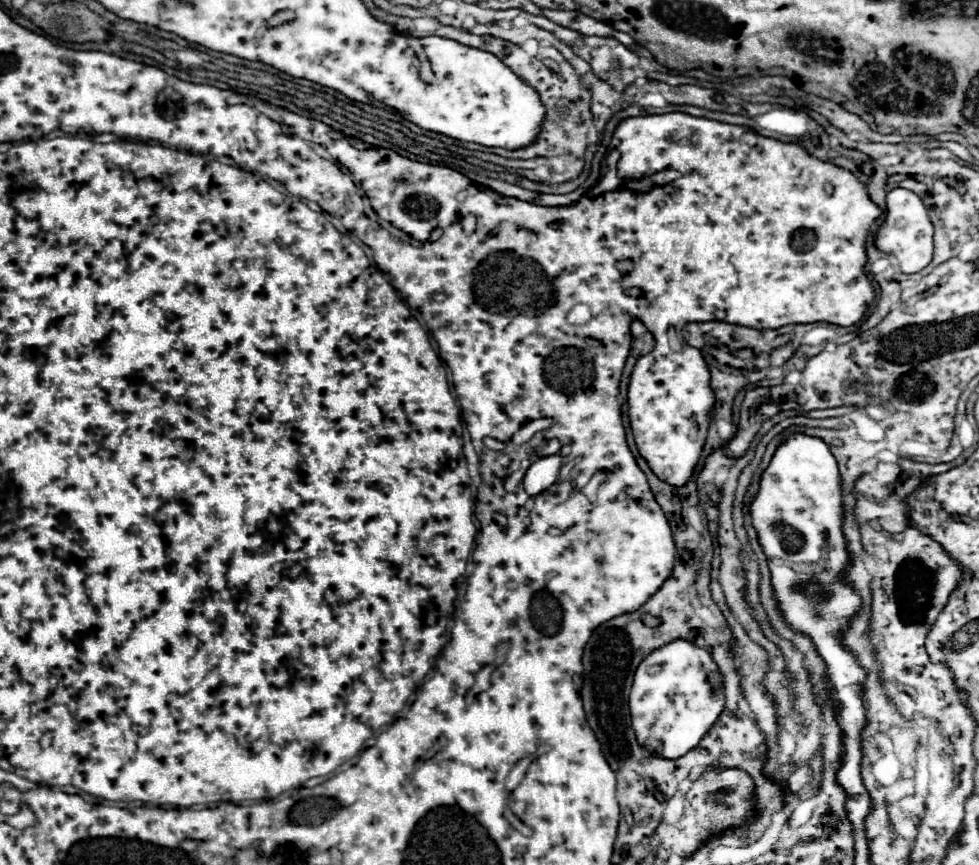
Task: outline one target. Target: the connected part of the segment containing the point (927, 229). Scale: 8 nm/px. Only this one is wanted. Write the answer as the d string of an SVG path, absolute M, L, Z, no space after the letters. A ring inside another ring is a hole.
M895 188L887 196L887 218L877 230L875 244L879 250L889 252L897 258L903 272L919 272L923 270L933 256L933 224L929 220L927 208L921 202L921 198L905 188Z

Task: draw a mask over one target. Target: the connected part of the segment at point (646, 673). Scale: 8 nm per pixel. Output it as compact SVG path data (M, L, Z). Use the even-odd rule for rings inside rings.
M673 640L639 664L629 695L631 726L637 742L659 758L681 758L697 748L725 708L725 690L713 688L707 672L717 672L713 656L689 640Z

